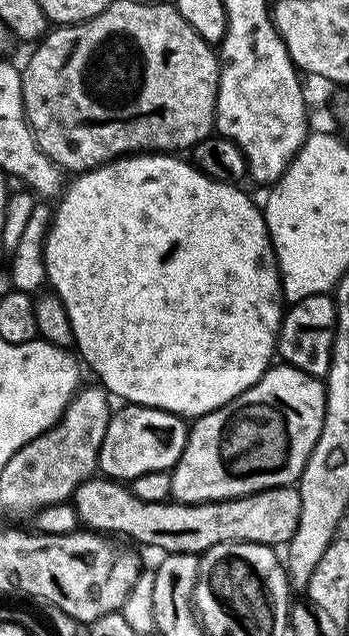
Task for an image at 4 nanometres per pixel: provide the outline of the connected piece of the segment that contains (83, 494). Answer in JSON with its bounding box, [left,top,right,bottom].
[71,476,299,555]

